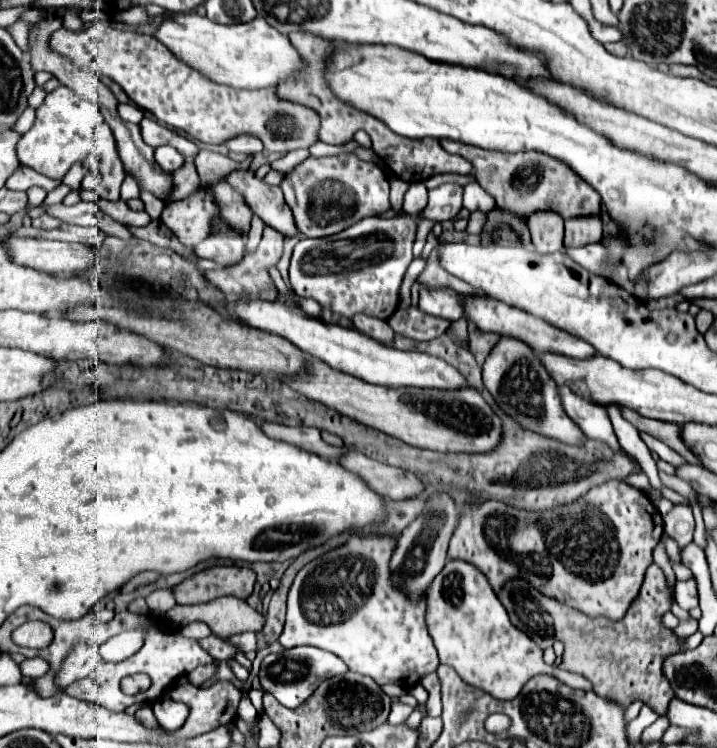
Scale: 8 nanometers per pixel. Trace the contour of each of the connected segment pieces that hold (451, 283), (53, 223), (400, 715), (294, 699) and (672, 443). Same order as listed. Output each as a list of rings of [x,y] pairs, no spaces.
[[[434,249],[430,253],[430,257],[426,259],[426,267],[424,271],[418,275],[418,285],[420,287],[428,287],[428,289],[442,289],[442,287],[448,287],[448,289],[454,289],[456,293],[470,293],[474,295],[476,291],[466,285],[462,279],[446,273],[440,265],[438,265],[438,249]]]
[[[42,215],[42,217],[34,219],[32,225],[34,225],[36,229],[56,229],[56,227],[60,227],[60,221],[54,219],[54,217],[50,217],[50,215]]]
[[[394,701],[394,703],[392,703],[390,717],[388,717],[388,723],[400,725],[400,723],[404,723],[404,721],[408,719],[408,715],[410,715],[410,707],[404,705],[404,703],[400,703],[400,701]]]
[[[292,647],[292,649],[284,649],[280,653],[266,655],[262,659],[258,677],[260,677],[264,691],[272,693],[284,707],[294,709],[298,705],[302,705],[302,701],[306,701],[314,693],[314,689],[318,689],[318,685],[322,681],[342,675],[346,671],[348,671],[346,663],[330,651],[324,651],[318,647]]]
[[[622,409],[622,415],[638,429],[638,431],[646,431],[650,435],[654,435],[656,439],[664,441],[670,449],[674,449],[678,455],[682,455],[688,463],[696,463],[700,465],[700,461],[690,453],[690,449],[682,443],[680,439],[680,427],[678,425],[670,425],[668,421],[654,421],[648,417],[642,417],[630,409]]]

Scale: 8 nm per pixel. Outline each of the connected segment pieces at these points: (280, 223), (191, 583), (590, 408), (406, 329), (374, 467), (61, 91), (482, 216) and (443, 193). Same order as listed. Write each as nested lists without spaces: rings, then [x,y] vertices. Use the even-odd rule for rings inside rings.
[[[232,171],[226,177],[226,181],[244,195],[246,203],[252,207],[256,215],[262,217],[264,223],[282,231],[286,237],[298,235],[294,217],[290,213],[290,207],[284,201],[280,187],[266,185],[252,171]]]
[[[210,567],[176,587],[176,603],[196,605],[226,595],[248,599],[254,583],[256,573],[248,567]]]
[[[560,387],[560,399],[562,399],[562,407],[564,411],[572,417],[572,421],[590,437],[596,441],[602,441],[606,445],[610,445],[614,451],[624,451],[618,445],[618,437],[612,429],[610,417],[606,413],[606,407],[596,405],[592,401],[584,401],[582,397],[574,395],[570,387]]]
[[[408,307],[396,309],[394,315],[388,319],[388,325],[394,329],[394,333],[410,337],[414,341],[432,341],[450,327],[450,321],[426,315],[416,307]]]
[[[346,451],[344,457],[338,457],[336,463],[342,465],[346,471],[362,477],[368,483],[368,487],[374,489],[378,495],[390,499],[414,497],[424,489],[422,481],[414,473],[374,461],[358,451]]]
[[[58,85],[52,93],[46,95],[44,103],[36,109],[36,121],[30,131],[26,131],[18,141],[18,161],[20,165],[26,165],[46,177],[62,179],[64,173],[70,169],[74,161],[80,161],[82,155],[82,135],[86,127],[96,127],[104,121],[100,109],[96,103],[90,103],[82,97],[78,97],[72,89],[66,85]]]
[[[474,211],[470,214],[466,231],[468,234],[481,233],[487,218],[487,213],[482,211]]]
[[[444,183],[428,193],[428,205],[420,219],[428,217],[434,221],[448,221],[462,209],[462,185]]]

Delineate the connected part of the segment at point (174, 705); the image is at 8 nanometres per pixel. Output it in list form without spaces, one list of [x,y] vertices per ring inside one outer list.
[[[170,697],[158,699],[158,701],[152,705],[152,709],[154,709],[154,715],[156,715],[160,727],[171,731],[182,727],[186,721],[186,717],[188,717],[188,713],[190,713],[190,711],[186,709],[186,705],[178,703],[178,701],[172,701]]]

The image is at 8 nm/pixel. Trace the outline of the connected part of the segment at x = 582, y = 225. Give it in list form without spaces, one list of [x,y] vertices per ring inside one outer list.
[[[572,217],[566,221],[566,247],[578,247],[586,243],[598,243],[602,239],[602,219],[600,217]]]

